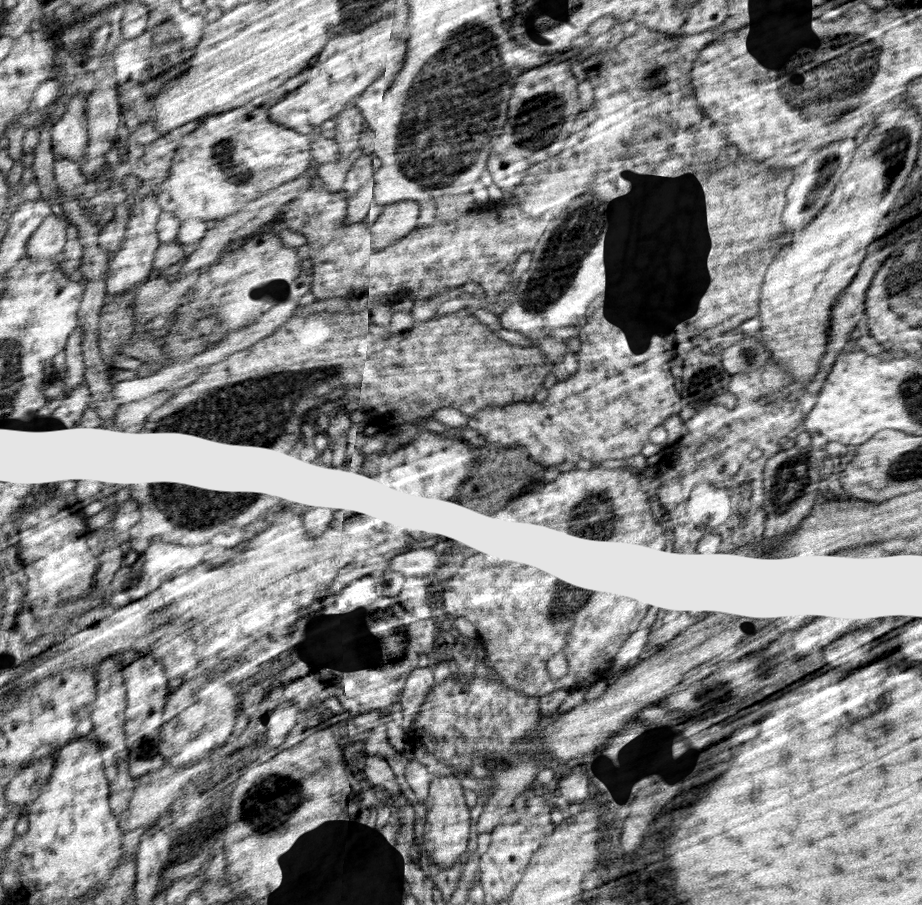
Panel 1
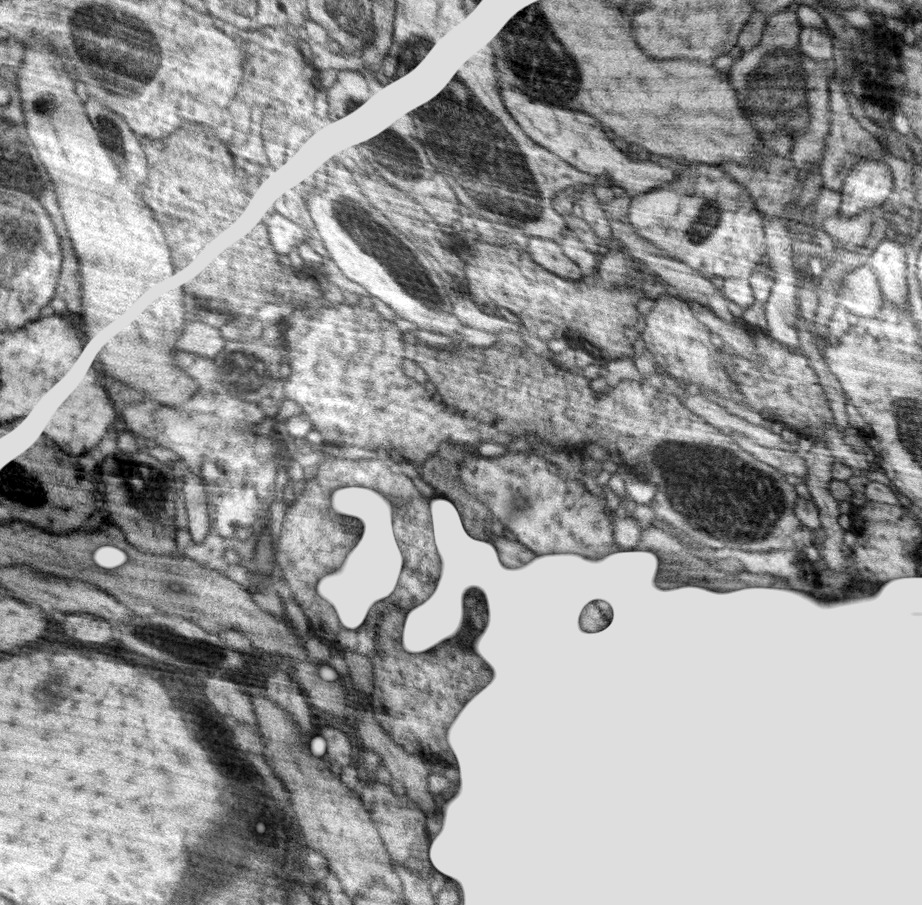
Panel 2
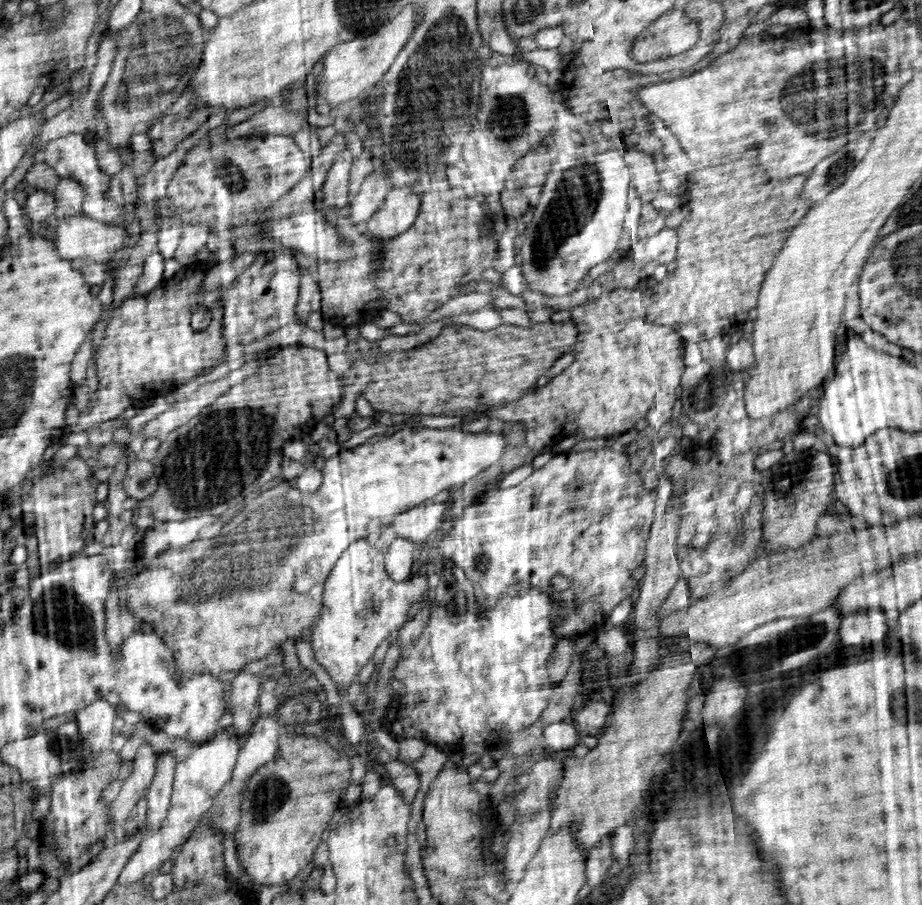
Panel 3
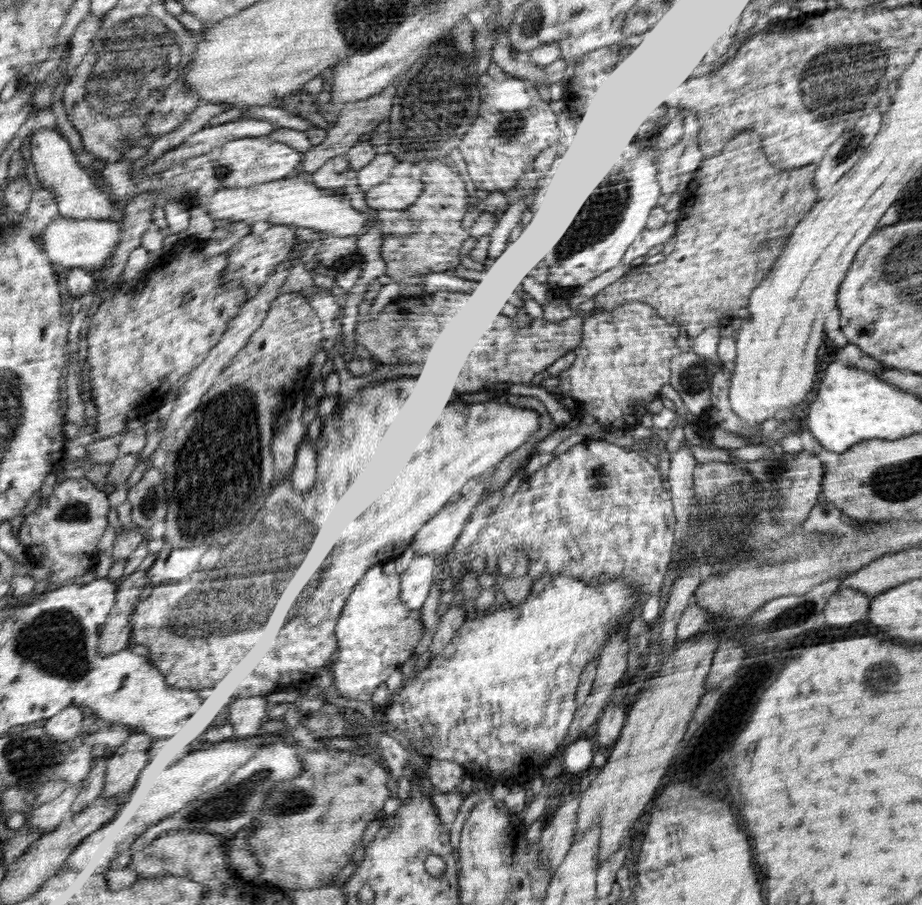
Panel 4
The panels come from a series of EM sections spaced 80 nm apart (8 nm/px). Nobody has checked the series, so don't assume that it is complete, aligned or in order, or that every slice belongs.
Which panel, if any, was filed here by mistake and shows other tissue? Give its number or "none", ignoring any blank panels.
none

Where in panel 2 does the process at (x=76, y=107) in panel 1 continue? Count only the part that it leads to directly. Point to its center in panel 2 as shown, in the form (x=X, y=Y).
(x=869, y=185)

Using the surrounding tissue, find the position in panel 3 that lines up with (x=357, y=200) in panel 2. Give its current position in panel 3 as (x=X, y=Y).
(x=567, y=178)

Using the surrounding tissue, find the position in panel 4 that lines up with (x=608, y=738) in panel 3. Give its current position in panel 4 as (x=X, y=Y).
(x=619, y=754)

